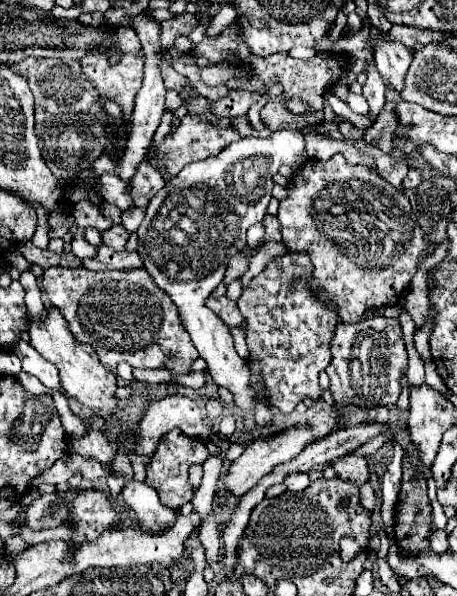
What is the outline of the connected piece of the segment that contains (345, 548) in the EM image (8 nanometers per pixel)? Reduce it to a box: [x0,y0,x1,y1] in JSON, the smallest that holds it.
[339,537,379,561]

